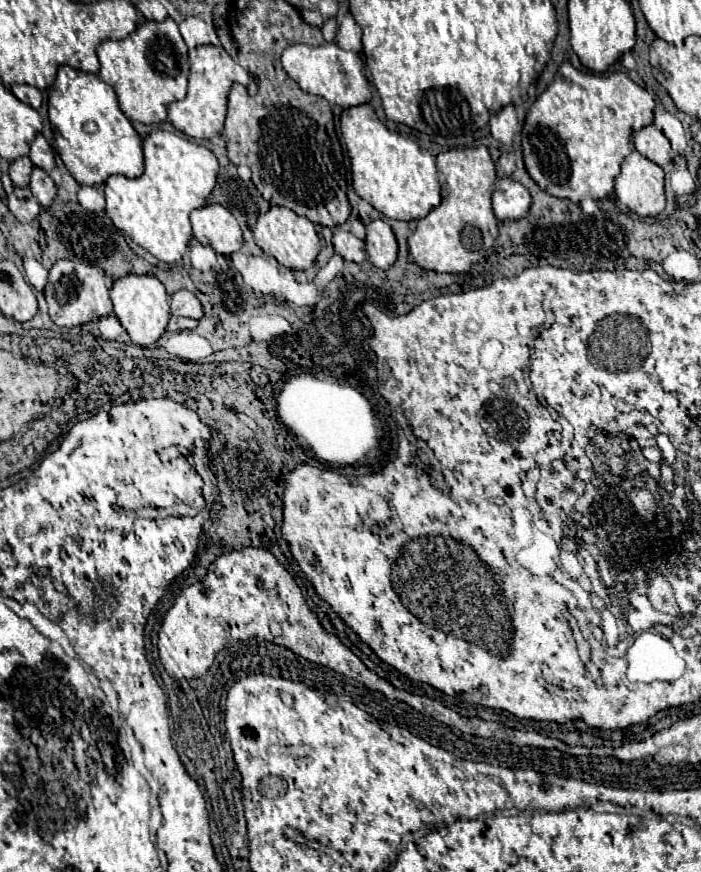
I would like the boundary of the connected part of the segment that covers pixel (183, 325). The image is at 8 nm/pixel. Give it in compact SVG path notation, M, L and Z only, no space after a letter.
M171 316L171 320L169 320L169 330L171 332L175 332L175 330L193 330L193 328L197 328L197 320L191 320L191 318L181 318L181 316Z

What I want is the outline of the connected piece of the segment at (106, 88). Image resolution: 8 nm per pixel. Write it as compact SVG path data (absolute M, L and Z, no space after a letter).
M61 66L48 89L48 116L54 134L53 146L79 184L103 184L111 174L137 178L143 174L141 138L129 118L119 110L115 90L97 74L83 74Z

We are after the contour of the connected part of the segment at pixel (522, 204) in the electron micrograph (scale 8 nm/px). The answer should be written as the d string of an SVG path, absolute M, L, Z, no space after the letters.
M497 178L493 190L493 212L497 220L519 220L527 216L531 196L527 188L513 178Z

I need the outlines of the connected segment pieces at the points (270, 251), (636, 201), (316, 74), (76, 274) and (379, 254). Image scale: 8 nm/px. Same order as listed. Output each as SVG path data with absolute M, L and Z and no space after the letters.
M271 206L269 212L257 220L257 224L253 226L253 238L255 238L255 244L267 256L273 256L279 264L291 270L311 268L319 254L319 238L317 238L313 222L305 216L297 216L295 212L283 206Z
M633 150L621 164L621 174L615 180L615 194L617 200L621 200L631 212L639 216L657 216L665 208L665 184L663 184L665 172L661 166L651 162L649 158L641 156L637 150Z
M323 42L321 46L309 46L309 44L293 44L285 48L281 56L281 64L289 78L293 78L299 88L307 94L323 96L329 104L337 104L341 108L359 106L371 100L369 82L365 82L363 72L363 60L357 52L339 48L337 42Z
M57 260L49 272L45 298L49 304L49 316L57 326L71 328L95 322L101 316L109 316L113 312L113 302L109 298L109 288L105 284L105 272L99 266L91 266L85 262Z
M375 220L367 226L367 238L365 238L365 248L369 260L377 266L387 270L395 258L397 258L397 240L389 224L383 220Z

